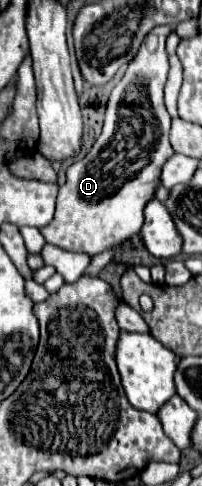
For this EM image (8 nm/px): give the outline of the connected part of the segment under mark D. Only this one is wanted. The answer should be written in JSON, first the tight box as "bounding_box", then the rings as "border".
{"bounding_box":[41,24,175,256],"border":[[[163,24],[157,26],[149,32],[145,38],[143,46],[139,48],[139,54],[135,60],[129,64],[125,76],[121,82],[113,88],[111,98],[107,102],[107,114],[105,114],[105,124],[101,130],[101,136],[95,140],[93,148],[89,154],[69,166],[67,170],[67,182],[59,186],[59,196],[57,196],[57,210],[55,218],[51,224],[41,228],[43,236],[47,242],[71,250],[71,252],[87,252],[91,256],[111,248],[117,242],[123,242],[131,236],[135,236],[141,226],[143,226],[143,208],[147,206],[147,200],[155,196],[155,190],[161,186],[159,184],[159,168],[175,154],[175,150],[169,144],[169,124],[171,116],[165,108],[165,82],[167,82],[167,70],[169,70],[169,60],[165,52],[165,40],[173,32],[171,26]]]}

